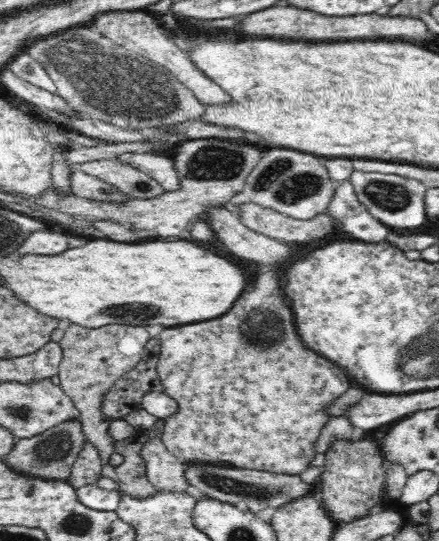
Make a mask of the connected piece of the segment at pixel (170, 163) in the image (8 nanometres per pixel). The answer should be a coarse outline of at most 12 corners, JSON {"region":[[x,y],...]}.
{"region":[[129,152],[114,157],[158,180],[166,191],[179,187],[173,159]]}

